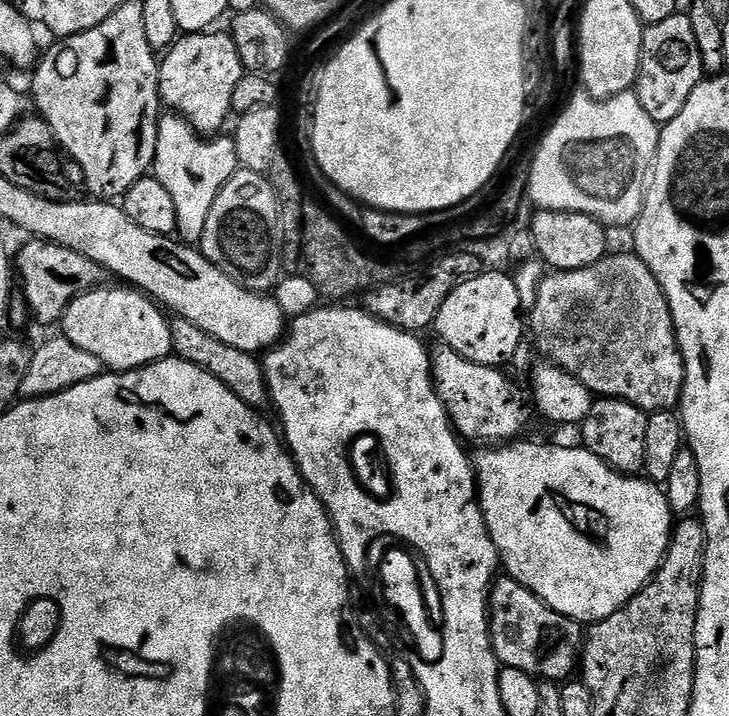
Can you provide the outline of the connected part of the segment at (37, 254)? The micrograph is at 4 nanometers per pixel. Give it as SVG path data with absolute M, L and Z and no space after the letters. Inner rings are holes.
M32 238L27 242L29 244L17 256L15 253L14 272L18 277L18 288L20 284L24 291L22 299L27 304L27 311L33 321L36 319L40 324L52 324L56 320L57 323L73 300L105 283L106 273L102 266L98 266L98 262L90 262L90 258L66 246L50 244L39 238Z

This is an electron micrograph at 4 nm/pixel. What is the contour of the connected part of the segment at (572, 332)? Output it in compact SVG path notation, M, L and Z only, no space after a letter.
M631 251L628 252L620 252L617 256L615 254L606 255L594 266L583 268L582 270L574 270L573 272L553 271L551 274L548 274L552 276L546 277L541 282L540 289L536 292L536 301L532 304L530 336L536 339L536 348L544 355L541 357L547 363L553 364L556 368L560 368L563 372L570 374L574 378L578 378L578 382L582 382L582 386L586 386L586 390L590 390L593 397L625 400L649 414L654 412L670 412L679 409L680 395L684 385L684 359L676 341L674 318L670 314L670 306L666 302L666 294L662 290L658 278L654 278L654 274L650 274L650 266L646 266L646 262L642 262L640 256L633 254Z

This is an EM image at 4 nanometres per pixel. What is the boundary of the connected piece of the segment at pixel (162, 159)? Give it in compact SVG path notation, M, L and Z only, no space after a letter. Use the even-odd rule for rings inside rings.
M164 114L160 117L154 175L162 186L166 186L166 194L170 194L174 202L176 232L179 239L189 246L202 238L214 198L218 198L222 186L226 186L226 182L238 170L236 141L231 135L224 135L205 138L183 116Z

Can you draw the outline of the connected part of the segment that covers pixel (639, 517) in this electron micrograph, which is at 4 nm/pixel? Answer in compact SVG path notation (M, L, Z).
M509 442L499 446L484 446L480 453L474 456L476 470L476 491L480 501L480 509L484 515L484 521L488 527L490 538L500 555L500 563L503 571L517 580L523 588L533 592L546 606L550 606L558 614L575 620L581 626L597 624L599 620L610 618L630 598L634 598L647 586L652 575L660 569L664 561L664 555L668 553L668 543L672 541L674 527L674 513L668 505L668 496L663 487L653 484L647 478L637 478L632 474L615 472L602 458L598 458L588 448L559 448L556 444L520 444L521 442Z

